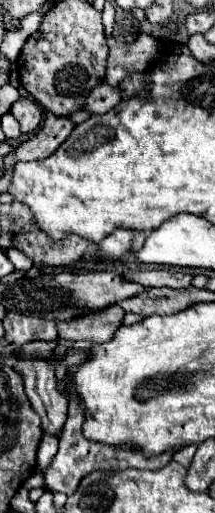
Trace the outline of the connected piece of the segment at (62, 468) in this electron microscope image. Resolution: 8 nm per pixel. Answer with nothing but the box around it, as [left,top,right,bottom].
[42,391,174,495]

